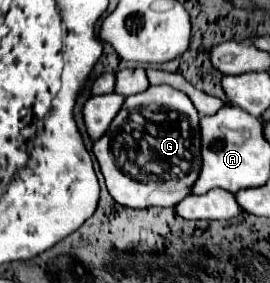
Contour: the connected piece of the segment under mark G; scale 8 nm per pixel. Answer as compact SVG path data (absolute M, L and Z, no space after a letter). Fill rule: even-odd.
M169 85L149 87L147 91L125 99L121 111L115 115L105 135L97 143L93 143L93 153L99 161L107 191L119 205L131 209L145 209L151 205L175 207L183 197L191 193L191 185L199 177L199 113L183 91L177 91Z

